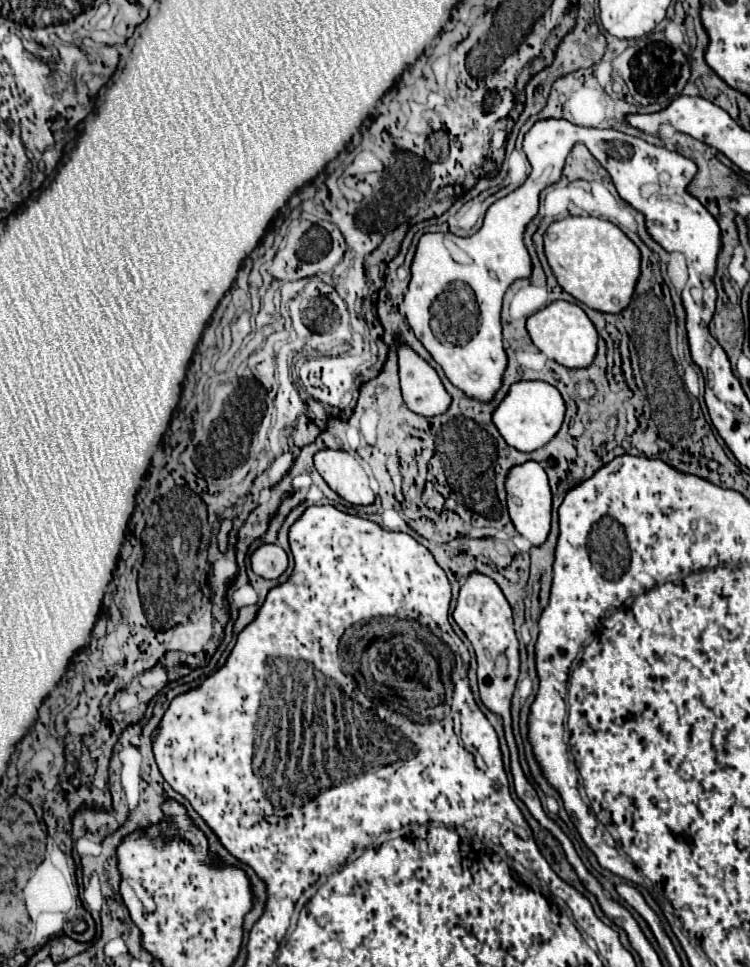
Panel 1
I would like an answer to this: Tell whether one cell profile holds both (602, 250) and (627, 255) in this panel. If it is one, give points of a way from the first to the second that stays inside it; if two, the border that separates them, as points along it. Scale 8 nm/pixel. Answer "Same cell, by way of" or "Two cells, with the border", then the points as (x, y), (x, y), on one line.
Same cell, by way of (617, 247)

